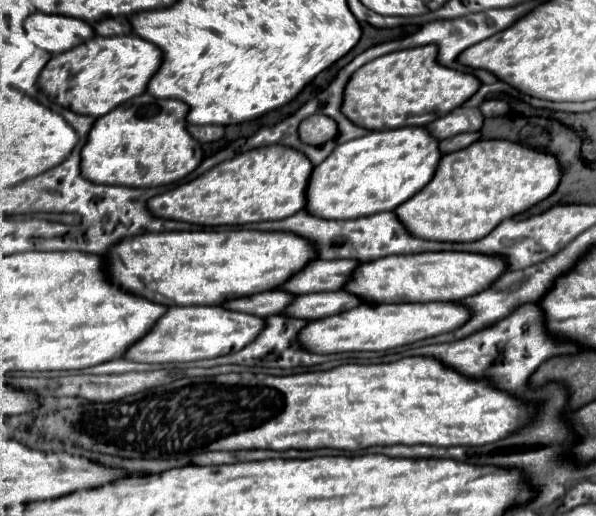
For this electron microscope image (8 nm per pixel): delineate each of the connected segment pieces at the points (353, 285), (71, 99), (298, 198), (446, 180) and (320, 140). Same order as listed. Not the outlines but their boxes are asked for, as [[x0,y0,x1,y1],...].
[[346,252,506,304],[38,36,160,118],[148,144,312,226],[396,140,562,242],[298,114,338,146]]

